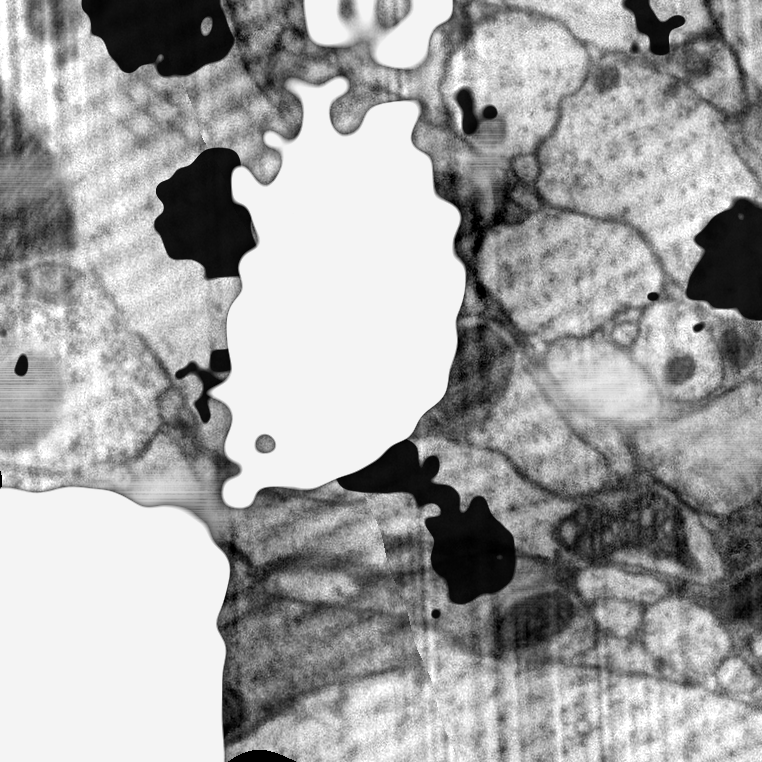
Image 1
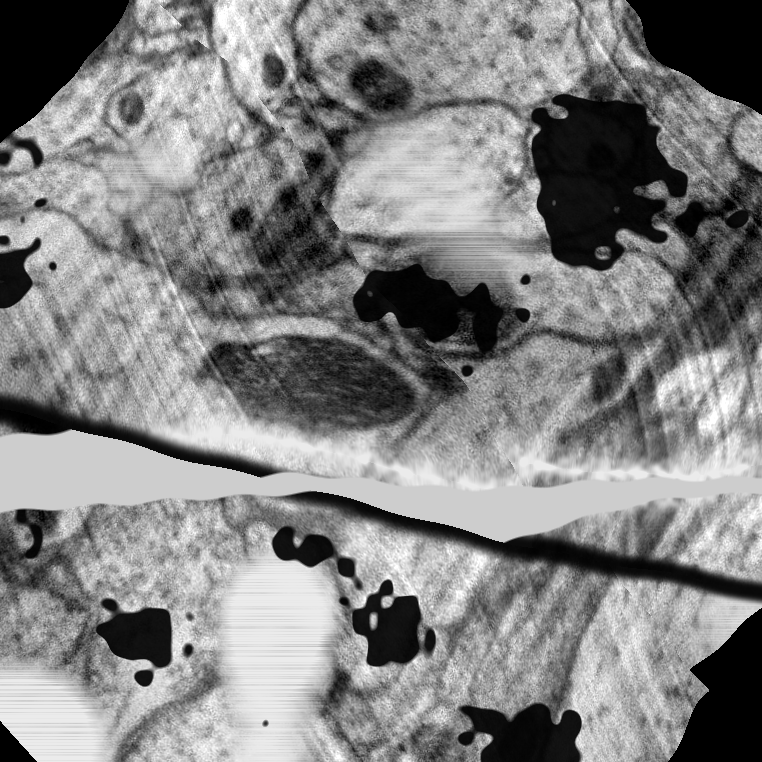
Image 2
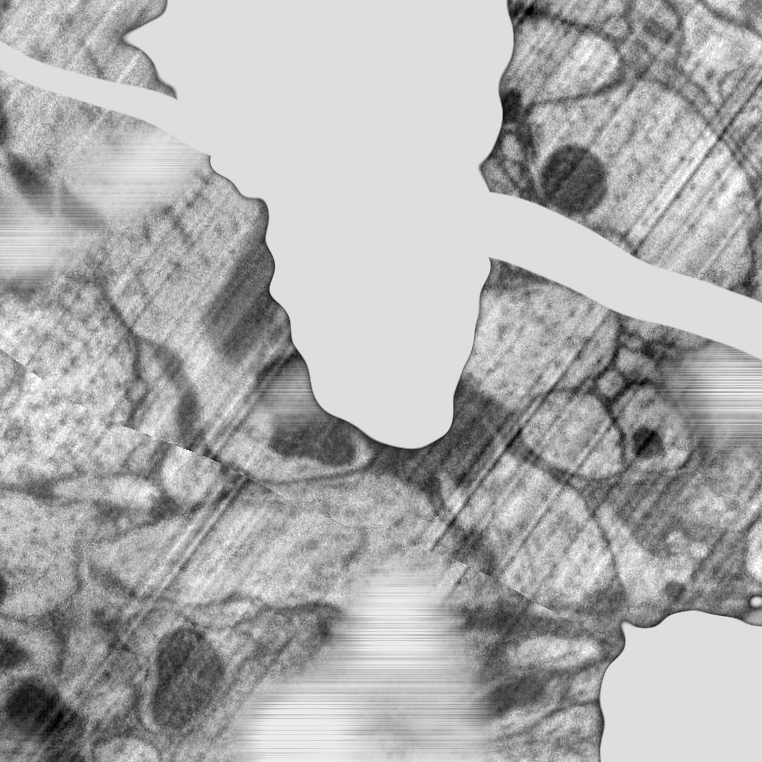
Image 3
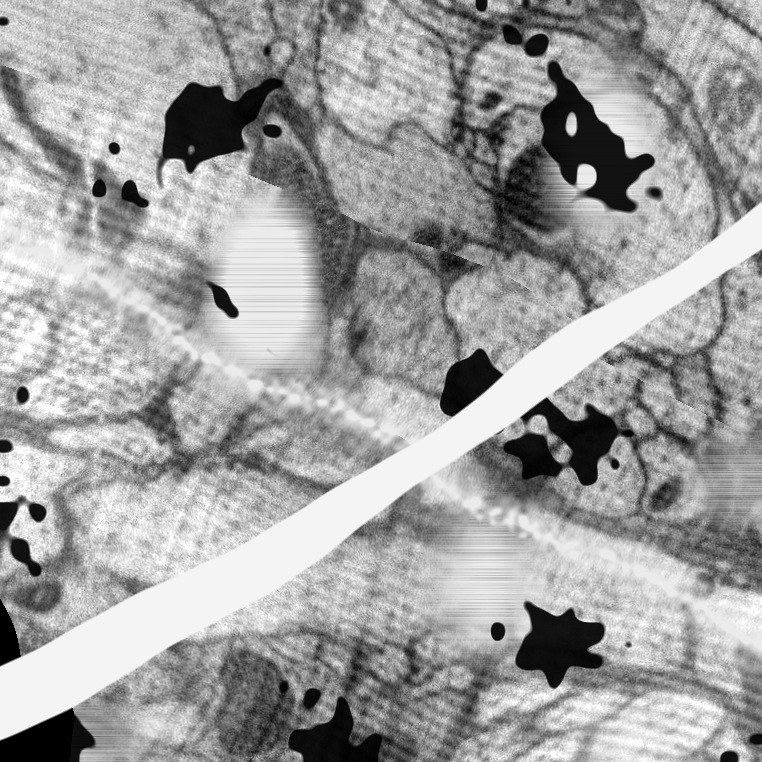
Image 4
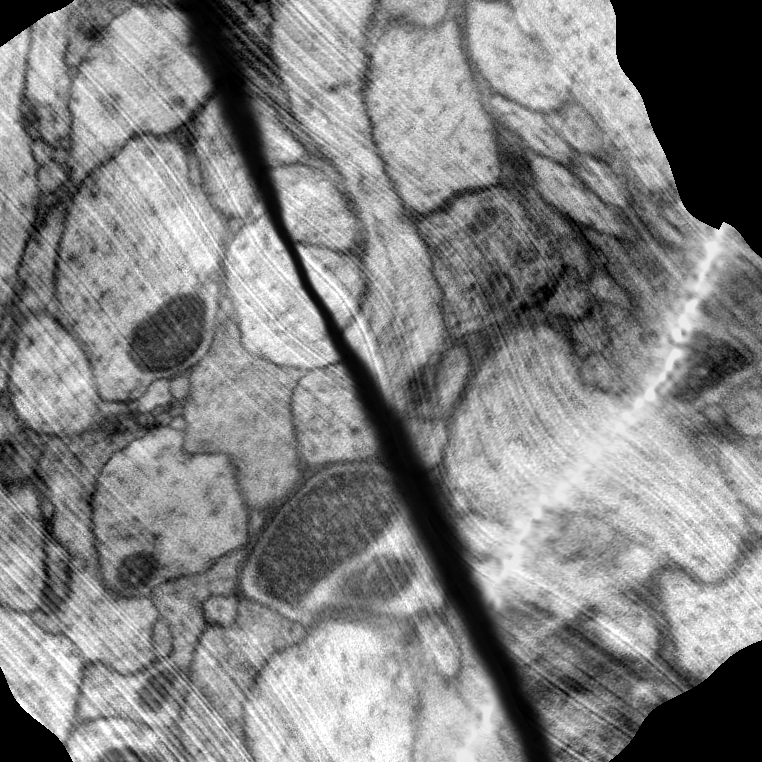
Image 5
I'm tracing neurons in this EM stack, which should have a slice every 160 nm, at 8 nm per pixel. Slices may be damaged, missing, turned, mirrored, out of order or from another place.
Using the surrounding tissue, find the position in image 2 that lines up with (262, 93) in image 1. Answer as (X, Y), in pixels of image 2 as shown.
(119, 247)

